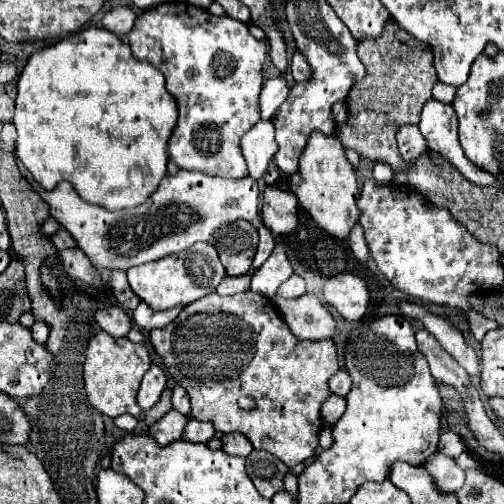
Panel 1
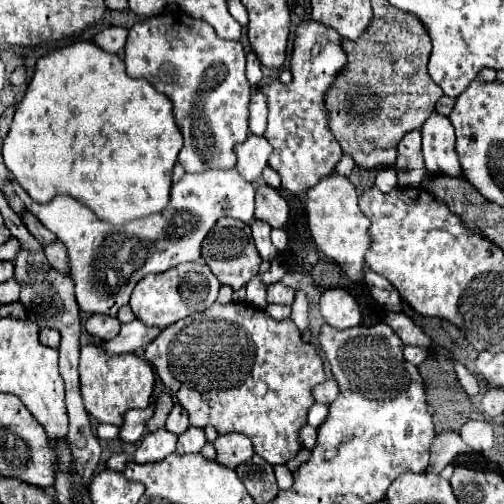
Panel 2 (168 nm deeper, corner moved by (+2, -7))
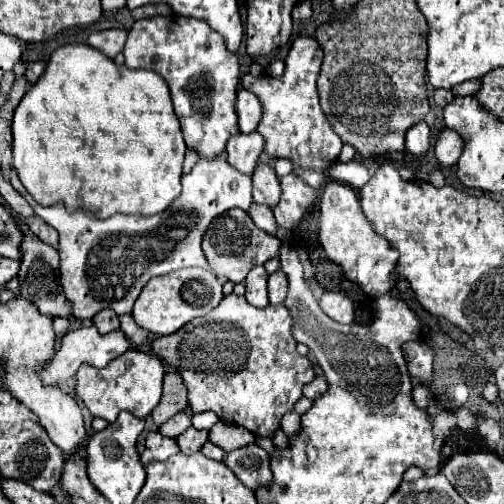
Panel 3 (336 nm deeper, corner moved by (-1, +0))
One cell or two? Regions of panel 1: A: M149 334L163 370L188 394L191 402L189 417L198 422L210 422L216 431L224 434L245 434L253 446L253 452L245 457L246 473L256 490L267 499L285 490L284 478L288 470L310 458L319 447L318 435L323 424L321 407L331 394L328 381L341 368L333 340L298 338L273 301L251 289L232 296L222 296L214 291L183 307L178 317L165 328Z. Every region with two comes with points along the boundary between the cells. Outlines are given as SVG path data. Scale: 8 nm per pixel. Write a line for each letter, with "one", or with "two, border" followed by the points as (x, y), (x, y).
A: two, border (253, 449), (269, 451), (288, 469)

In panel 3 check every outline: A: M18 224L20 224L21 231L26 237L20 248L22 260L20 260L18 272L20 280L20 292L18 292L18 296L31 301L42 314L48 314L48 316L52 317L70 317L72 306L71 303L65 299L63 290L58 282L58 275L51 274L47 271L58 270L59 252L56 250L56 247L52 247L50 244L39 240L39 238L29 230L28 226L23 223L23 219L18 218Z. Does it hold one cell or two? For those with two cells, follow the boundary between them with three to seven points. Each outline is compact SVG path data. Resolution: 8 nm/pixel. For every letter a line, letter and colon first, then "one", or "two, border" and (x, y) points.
A: one

